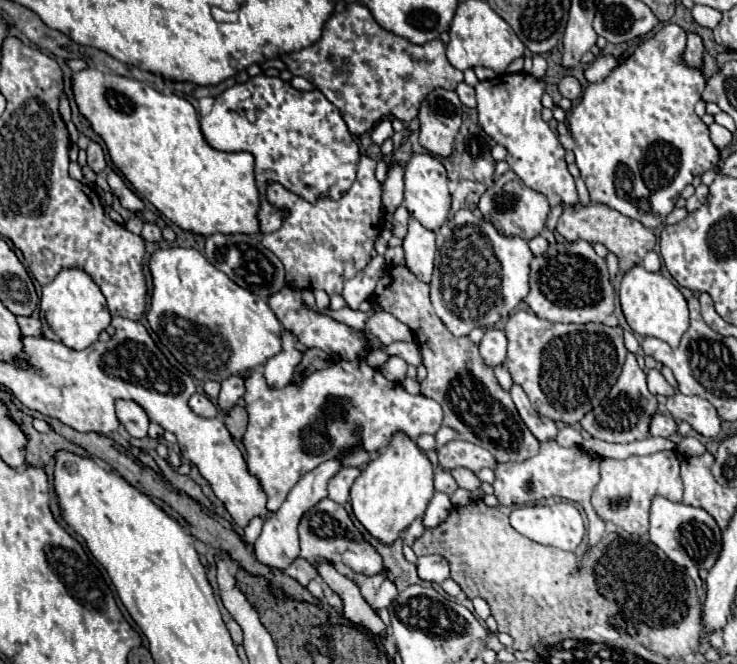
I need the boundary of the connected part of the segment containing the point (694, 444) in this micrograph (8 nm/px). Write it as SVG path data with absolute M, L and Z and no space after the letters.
M683 437L681 443L677 445L677 451L681 455L687 455L687 457L701 455L701 453L705 453L705 445L699 439L695 439L695 437Z

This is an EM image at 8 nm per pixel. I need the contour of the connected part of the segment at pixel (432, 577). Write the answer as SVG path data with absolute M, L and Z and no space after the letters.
M441 555L419 557L417 575L419 575L419 579L429 581L429 583L441 583L449 577L449 565Z

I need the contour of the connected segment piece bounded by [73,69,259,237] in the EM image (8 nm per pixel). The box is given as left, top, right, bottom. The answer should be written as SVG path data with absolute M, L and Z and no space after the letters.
M85 69L73 77L75 103L83 117L89 119L95 133L105 141L113 163L129 183L151 201L177 227L195 235L251 235L259 233L259 191L253 173L251 153L223 153L213 149L201 133L195 107L177 95L163 95L141 81L121 75L107 75L97 69Z

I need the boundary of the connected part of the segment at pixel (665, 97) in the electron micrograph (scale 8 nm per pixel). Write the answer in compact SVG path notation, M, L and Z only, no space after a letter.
M665 23L651 39L643 41L629 59L619 63L607 79L587 85L581 101L569 115L569 131L577 145L573 153L591 201L605 203L651 229L663 225L693 177L719 167L721 161L719 149L711 143L709 127L695 113L695 103L705 89L703 71L687 69L681 63L683 49L685 31L675 23Z

